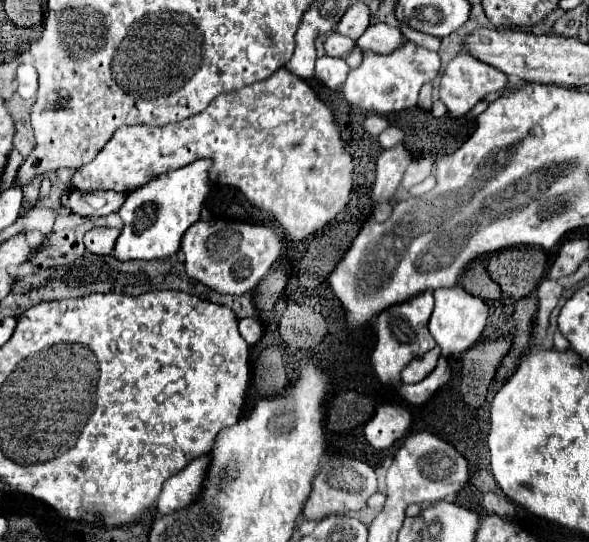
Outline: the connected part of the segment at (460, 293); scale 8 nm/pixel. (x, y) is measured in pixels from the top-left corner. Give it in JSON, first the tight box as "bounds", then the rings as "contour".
{"bounds":[429,285,489,355],"contour":[[[455,285],[449,289],[437,289],[433,295],[435,295],[435,309],[429,321],[429,331],[433,339],[437,341],[437,345],[441,347],[443,355],[457,355],[457,353],[471,349],[479,341],[487,325],[489,309],[485,301],[469,295],[461,285]]]}

